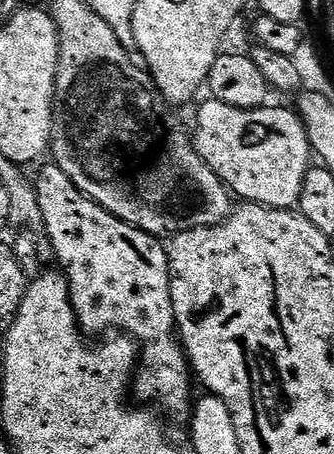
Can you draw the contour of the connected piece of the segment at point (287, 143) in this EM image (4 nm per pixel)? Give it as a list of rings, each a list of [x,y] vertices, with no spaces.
[[[216,100],[210,103],[206,110],[201,110],[197,114],[195,145],[201,159],[219,176],[224,186],[228,186],[236,197],[238,194],[246,203],[269,206],[273,210],[296,207],[301,201],[305,173],[311,169],[309,137],[300,117],[290,112],[280,118],[275,111],[269,110],[270,108],[236,110],[234,106],[228,106]]]

